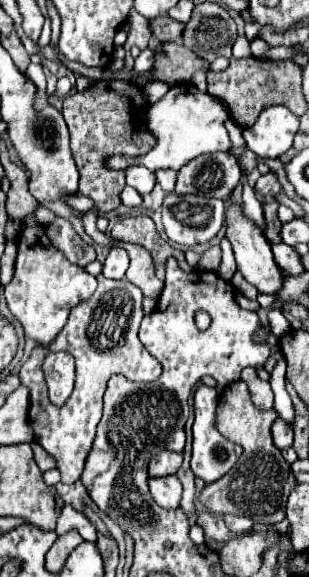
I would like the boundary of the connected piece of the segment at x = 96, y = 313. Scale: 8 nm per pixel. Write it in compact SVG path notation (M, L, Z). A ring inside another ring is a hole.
M102 274L96 278L96 292L86 302L80 302L72 308L70 318L62 332L58 332L56 340L48 346L36 346L20 370L20 374L26 374L22 384L30 390L28 418L34 428L36 442L56 458L64 484L74 484L82 476L84 462L102 416L102 396L112 372L126 376L130 382L154 382L162 374L162 366L144 350L138 340L138 326L144 318L142 290L128 280L108 280ZM59 351L70 352L74 357L76 380L70 398L62 406L54 406L48 398L42 362L49 352Z

